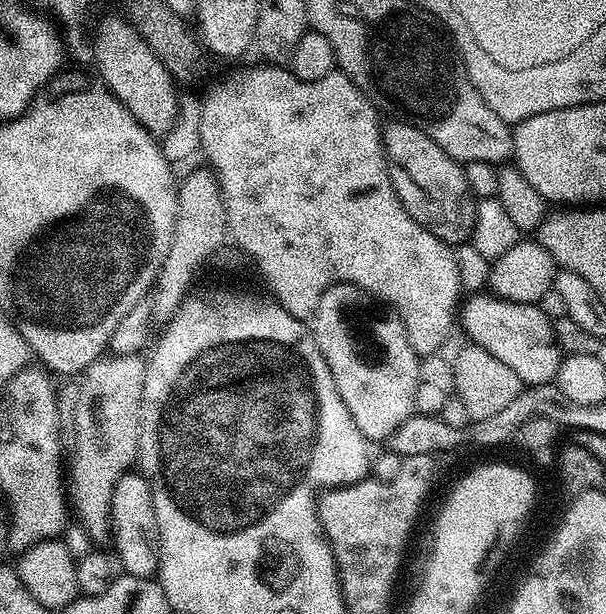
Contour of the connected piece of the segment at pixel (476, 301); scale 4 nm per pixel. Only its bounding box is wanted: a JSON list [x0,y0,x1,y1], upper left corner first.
[459,295,563,385]

